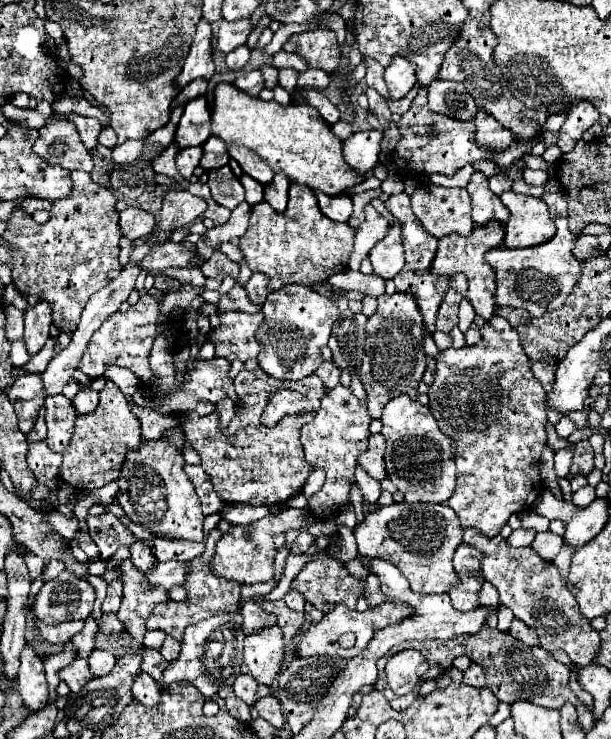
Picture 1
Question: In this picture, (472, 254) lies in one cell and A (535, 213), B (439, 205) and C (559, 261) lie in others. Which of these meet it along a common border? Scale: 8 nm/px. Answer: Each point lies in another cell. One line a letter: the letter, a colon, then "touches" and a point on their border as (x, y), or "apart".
A: touches (504, 234)
B: touches (458, 234)
C: touches (494, 269)

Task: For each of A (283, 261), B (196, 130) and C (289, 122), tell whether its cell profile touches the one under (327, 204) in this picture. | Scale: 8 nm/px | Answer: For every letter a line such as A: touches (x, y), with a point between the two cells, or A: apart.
A: touches (326, 214)
B: apart
C: touches (329, 194)

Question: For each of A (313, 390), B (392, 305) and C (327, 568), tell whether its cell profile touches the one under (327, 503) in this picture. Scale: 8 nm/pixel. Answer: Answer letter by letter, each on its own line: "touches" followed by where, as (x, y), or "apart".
A: touches (302, 446)
B: touches (367, 411)
C: apart

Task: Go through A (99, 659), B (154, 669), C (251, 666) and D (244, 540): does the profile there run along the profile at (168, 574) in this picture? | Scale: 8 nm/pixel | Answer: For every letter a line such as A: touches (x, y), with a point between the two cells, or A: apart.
A: apart
B: apart
C: apart
D: apart

